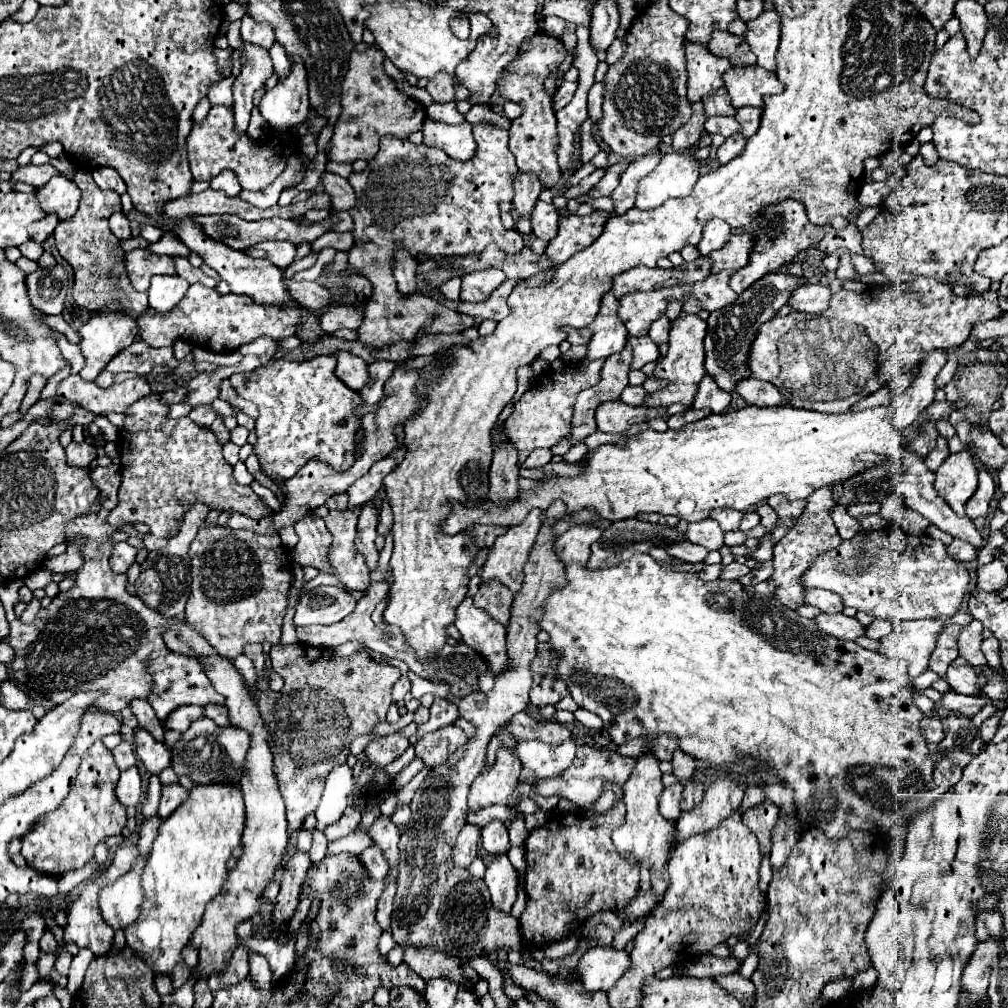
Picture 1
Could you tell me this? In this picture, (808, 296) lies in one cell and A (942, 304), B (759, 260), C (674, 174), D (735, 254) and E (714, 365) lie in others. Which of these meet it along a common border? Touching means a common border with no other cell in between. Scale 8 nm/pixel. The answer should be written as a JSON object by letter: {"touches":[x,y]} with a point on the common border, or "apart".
{"A":{"touches":[816,313]},"B":"apart","C":"apart","D":"apart","E":{"touches":[791,293]}}

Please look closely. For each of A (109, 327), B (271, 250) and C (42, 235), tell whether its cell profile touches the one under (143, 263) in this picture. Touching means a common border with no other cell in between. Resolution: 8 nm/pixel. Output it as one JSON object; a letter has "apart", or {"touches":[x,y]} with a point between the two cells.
{"A":"apart","B":"apart","C":"apart"}

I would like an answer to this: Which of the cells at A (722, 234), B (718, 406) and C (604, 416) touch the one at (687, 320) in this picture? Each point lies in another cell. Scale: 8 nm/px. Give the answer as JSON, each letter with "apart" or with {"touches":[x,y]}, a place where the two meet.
{"A":"apart","B":{"touches":[697,390]},"C":{"touches":[654,406]}}

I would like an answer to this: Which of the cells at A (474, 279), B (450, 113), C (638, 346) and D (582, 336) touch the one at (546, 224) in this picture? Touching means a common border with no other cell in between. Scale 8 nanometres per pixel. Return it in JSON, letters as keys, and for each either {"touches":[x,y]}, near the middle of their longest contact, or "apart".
{"A":"apart","B":"apart","C":"apart","D":"apart"}

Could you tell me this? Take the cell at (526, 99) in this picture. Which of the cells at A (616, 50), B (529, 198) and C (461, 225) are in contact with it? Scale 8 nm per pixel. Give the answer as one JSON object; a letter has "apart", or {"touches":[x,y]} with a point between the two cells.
{"A":"apart","B":{"touches":[534,174]},"C":{"touches":[511,151]}}

